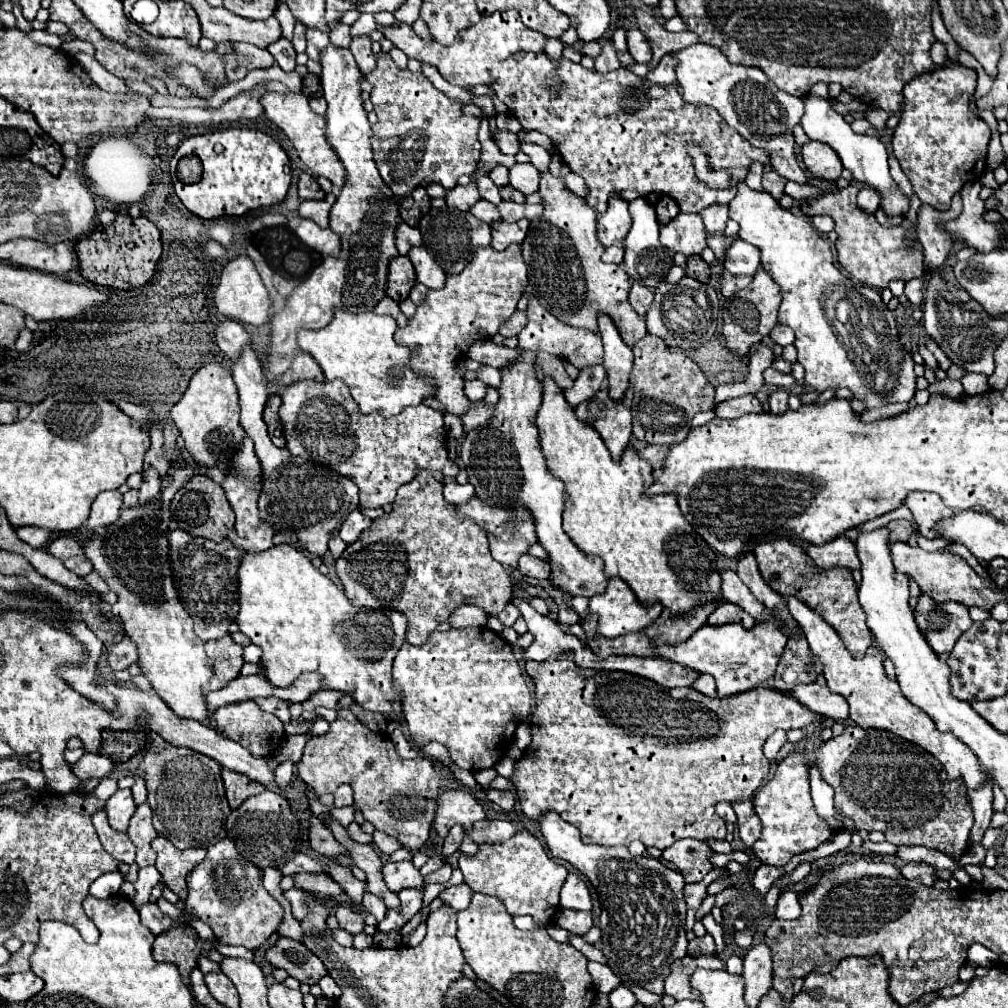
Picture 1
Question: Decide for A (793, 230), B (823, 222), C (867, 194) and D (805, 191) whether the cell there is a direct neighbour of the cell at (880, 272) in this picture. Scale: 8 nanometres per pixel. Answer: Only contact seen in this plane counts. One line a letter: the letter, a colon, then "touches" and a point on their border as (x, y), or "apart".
A: touches (860, 283)
B: touches (827, 216)
C: touches (858, 206)
D: touches (815, 197)

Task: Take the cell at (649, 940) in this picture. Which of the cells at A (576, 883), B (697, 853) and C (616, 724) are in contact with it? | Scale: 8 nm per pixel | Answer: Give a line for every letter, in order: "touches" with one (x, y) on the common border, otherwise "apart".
A: touches (584, 877)
B: touches (681, 876)
C: touches (579, 830)

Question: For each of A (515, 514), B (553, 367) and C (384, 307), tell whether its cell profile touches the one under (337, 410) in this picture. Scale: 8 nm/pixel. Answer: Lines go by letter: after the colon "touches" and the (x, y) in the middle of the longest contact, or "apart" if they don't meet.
A: apart
B: apart
C: apart

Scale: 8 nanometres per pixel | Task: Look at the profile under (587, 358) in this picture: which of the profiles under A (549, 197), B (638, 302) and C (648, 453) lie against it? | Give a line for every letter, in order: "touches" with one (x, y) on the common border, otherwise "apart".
A: touches (558, 318)
B: apart
C: apart

